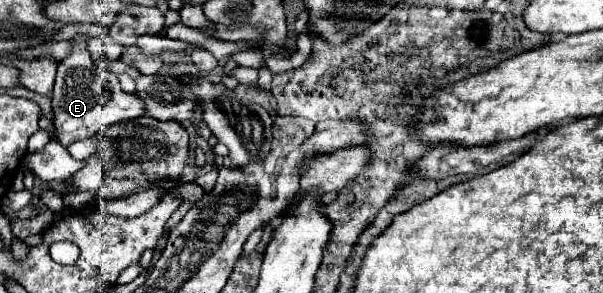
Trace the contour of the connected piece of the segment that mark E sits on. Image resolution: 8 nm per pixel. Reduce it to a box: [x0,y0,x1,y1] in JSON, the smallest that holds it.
[52,36,144,148]

